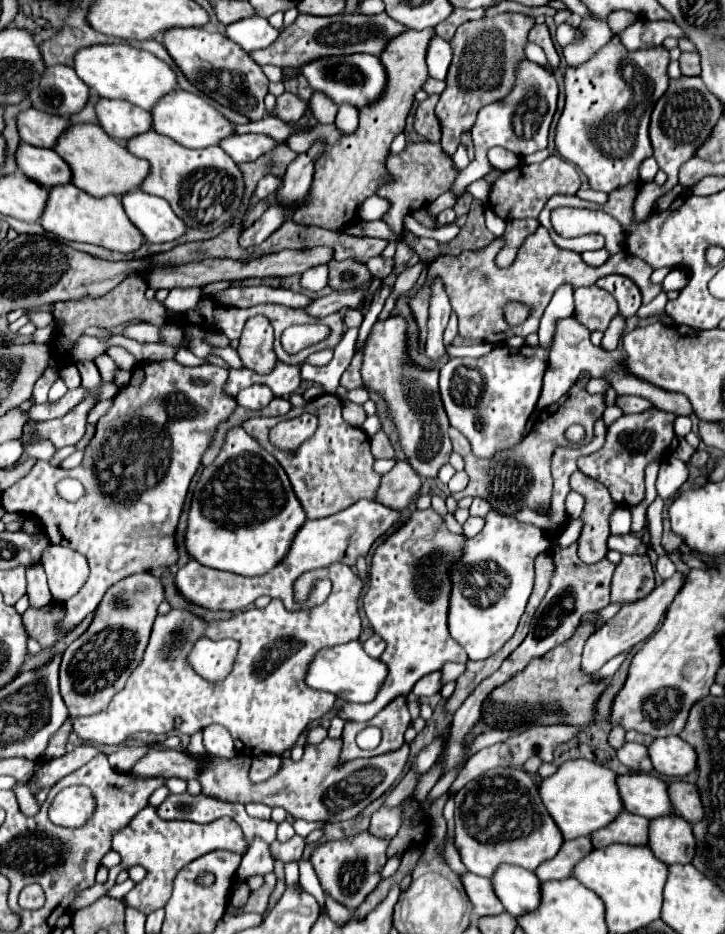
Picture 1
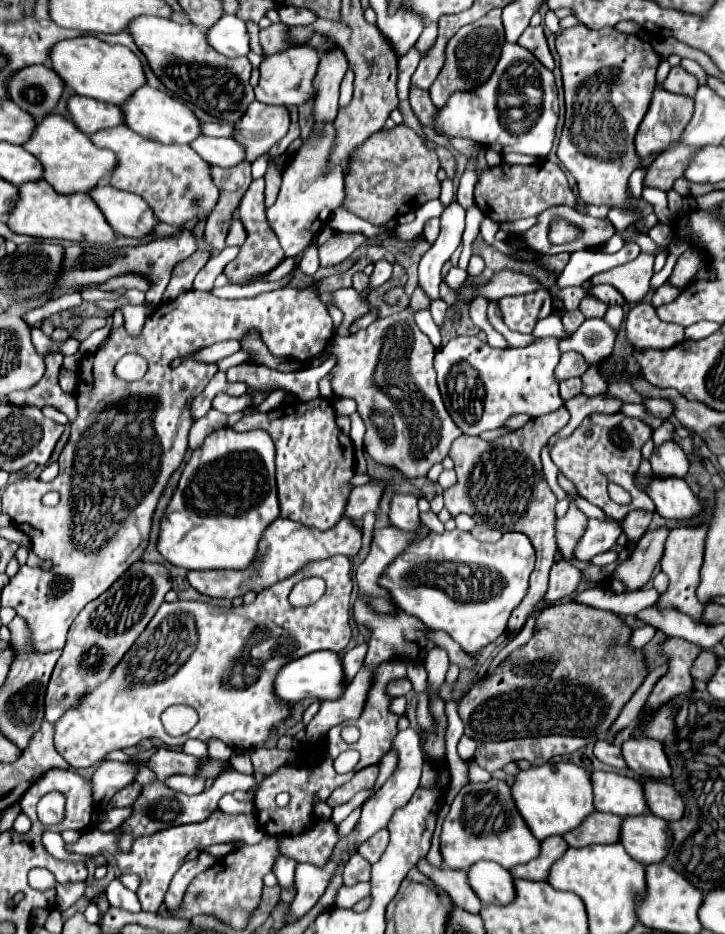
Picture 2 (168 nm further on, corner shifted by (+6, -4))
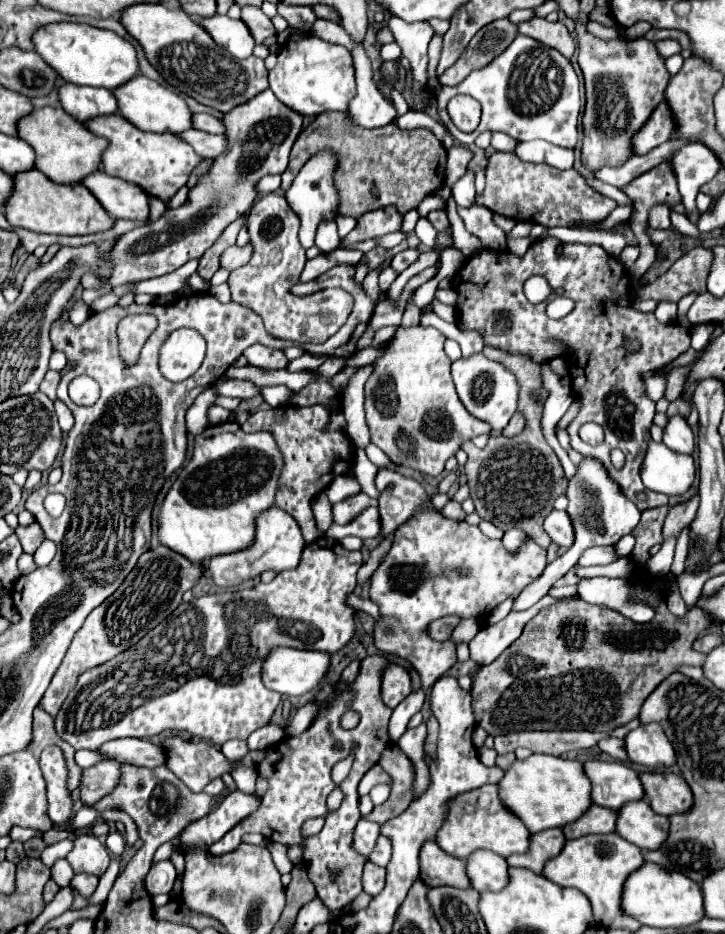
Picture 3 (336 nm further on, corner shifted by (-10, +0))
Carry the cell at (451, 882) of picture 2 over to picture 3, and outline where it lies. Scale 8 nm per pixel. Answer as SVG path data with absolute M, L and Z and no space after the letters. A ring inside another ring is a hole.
M428 842L420 850L420 878L428 886L454 886L460 890L472 888L466 874L466 862L448 856L436 842Z

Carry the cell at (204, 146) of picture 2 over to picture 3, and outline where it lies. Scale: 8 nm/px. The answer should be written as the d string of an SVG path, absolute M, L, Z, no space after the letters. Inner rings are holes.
M192 128L180 136L184 140L188 140L188 144L192 144L192 148L204 158L218 158L220 154L228 152L228 138L226 136L214 136L214 134L196 130L196 128Z

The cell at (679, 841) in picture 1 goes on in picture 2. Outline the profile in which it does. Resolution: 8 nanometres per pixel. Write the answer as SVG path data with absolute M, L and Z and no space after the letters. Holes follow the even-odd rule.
M652 814L626 816L622 820L620 844L642 864L662 862L670 846L670 830L664 820Z

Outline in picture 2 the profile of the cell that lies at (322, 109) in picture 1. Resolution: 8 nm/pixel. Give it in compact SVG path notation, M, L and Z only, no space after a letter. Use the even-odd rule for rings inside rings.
M340 46L332 48L332 52L324 52L320 58L318 76L314 80L314 86L318 90L314 98L314 120L316 122L332 122L338 114L338 94L340 94L340 82L344 78L344 72L348 68L346 54Z

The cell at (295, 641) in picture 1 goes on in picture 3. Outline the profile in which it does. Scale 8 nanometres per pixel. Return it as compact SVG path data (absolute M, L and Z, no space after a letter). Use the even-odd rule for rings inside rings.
M320 536L316 538L312 544L308 544L304 548L300 566L288 572L280 572L270 584L258 584L254 588L242 590L242 592L224 592L224 594L208 594L202 598L196 598L192 602L182 602L164 622L160 622L154 630L150 630L138 644L134 644L132 648L128 648L128 652L122 652L120 656L116 656L116 660L110 660L108 664L102 664L100 668L92 668L88 672L84 672L76 684L76 688L68 694L60 714L56 716L56 732L62 740L66 740L70 746L74 746L76 750L96 750L100 748L104 742L116 740L116 738L126 738L126 736L134 736L134 738L146 738L146 736L158 736L164 730L170 732L188 732L200 740L212 742L216 746L224 744L226 740L238 738L238 740L246 740L254 730L266 726L274 714L274 710L278 708L278 704L282 702L282 694L272 692L264 686L262 682L262 664L266 660L266 656L274 650L274 648L298 648L298 650L324 650L324 652L338 652L340 648L344 648L352 636L356 634L356 620L354 614L356 610L348 606L348 596L354 592L356 588L356 572L362 566L362 552L350 552L346 548L340 546L340 542L328 538L328 536ZM182 676L192 676L188 678L184 684L180 684Z

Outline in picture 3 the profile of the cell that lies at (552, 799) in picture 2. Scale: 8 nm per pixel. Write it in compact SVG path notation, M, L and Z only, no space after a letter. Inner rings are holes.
M532 754L526 760L516 760L506 770L504 782L498 786L504 804L508 804L508 808L512 808L512 812L516 812L534 834L548 828L564 828L592 806L592 782L578 760Z

